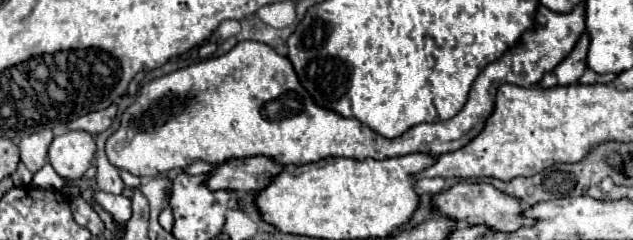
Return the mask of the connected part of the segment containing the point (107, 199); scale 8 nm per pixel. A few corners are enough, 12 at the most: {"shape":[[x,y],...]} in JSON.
{"shape":[[97,191],[95,201],[115,221],[127,223],[131,201],[123,195]]}

